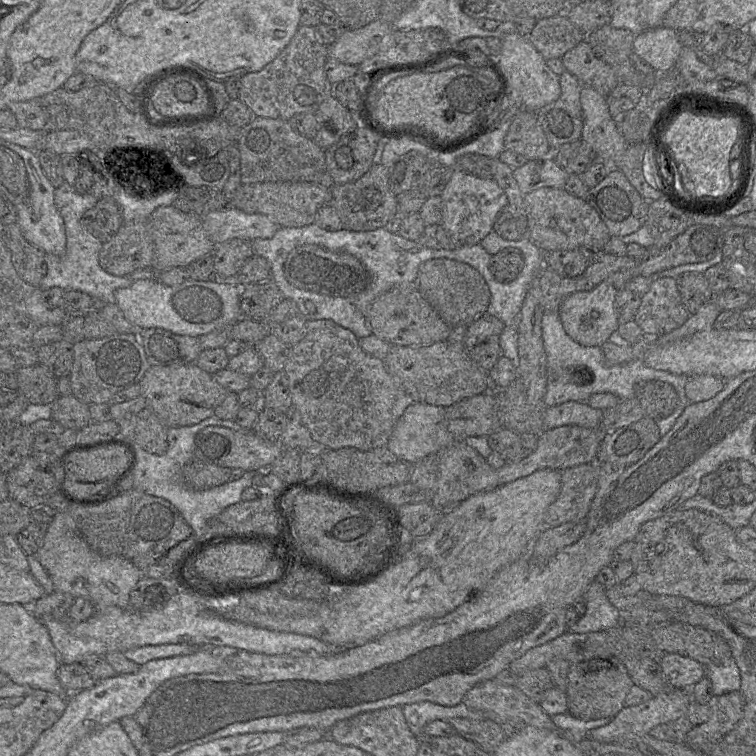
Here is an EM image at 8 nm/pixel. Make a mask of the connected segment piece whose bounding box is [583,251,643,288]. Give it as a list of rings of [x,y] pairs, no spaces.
[[[604,251],[593,252],[583,277],[588,282],[588,288],[593,288],[605,281],[610,275],[619,270],[635,267],[642,260],[629,256],[615,256]]]

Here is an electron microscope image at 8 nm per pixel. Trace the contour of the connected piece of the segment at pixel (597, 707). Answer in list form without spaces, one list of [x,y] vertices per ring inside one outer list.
[[[603,659],[603,660],[610,661],[612,665],[607,668],[598,668],[599,662],[596,660],[589,660],[589,661],[574,663],[570,665],[570,669],[568,672],[567,690],[566,690],[566,695],[568,700],[568,712],[577,718],[583,719],[583,720],[596,720],[596,719],[607,718],[607,717],[615,717],[624,708],[625,698],[629,693],[630,689],[632,688],[632,686],[634,685],[634,683],[631,677],[629,676],[626,668],[618,659]]]

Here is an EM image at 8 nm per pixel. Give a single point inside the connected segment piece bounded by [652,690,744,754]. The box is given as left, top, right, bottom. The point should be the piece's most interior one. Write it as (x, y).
(703, 725)

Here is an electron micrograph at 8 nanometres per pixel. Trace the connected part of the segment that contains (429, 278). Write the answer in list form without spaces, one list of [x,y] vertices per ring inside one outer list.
[[[429,259],[417,272],[415,286],[422,297],[452,328],[468,326],[487,312],[491,293],[483,276],[470,265],[451,259]]]

